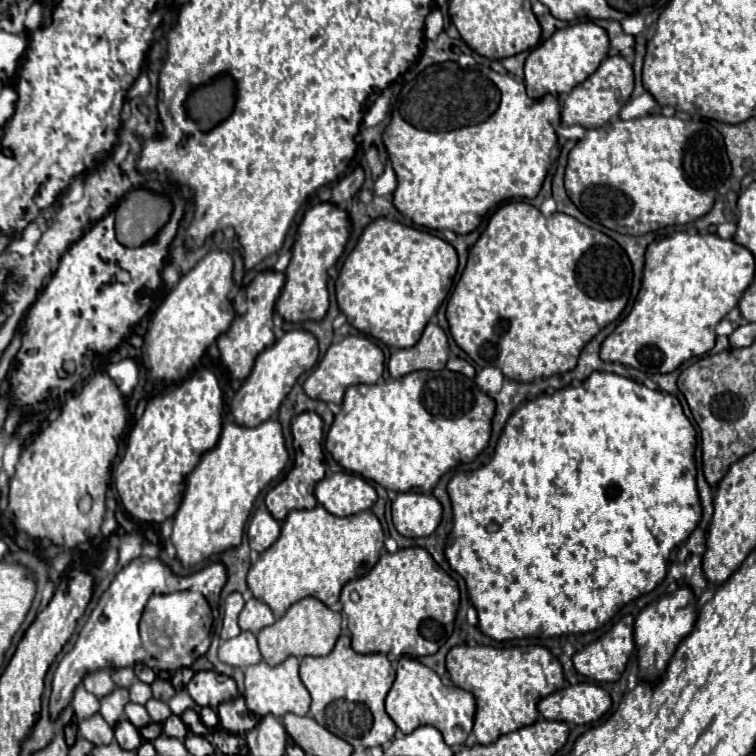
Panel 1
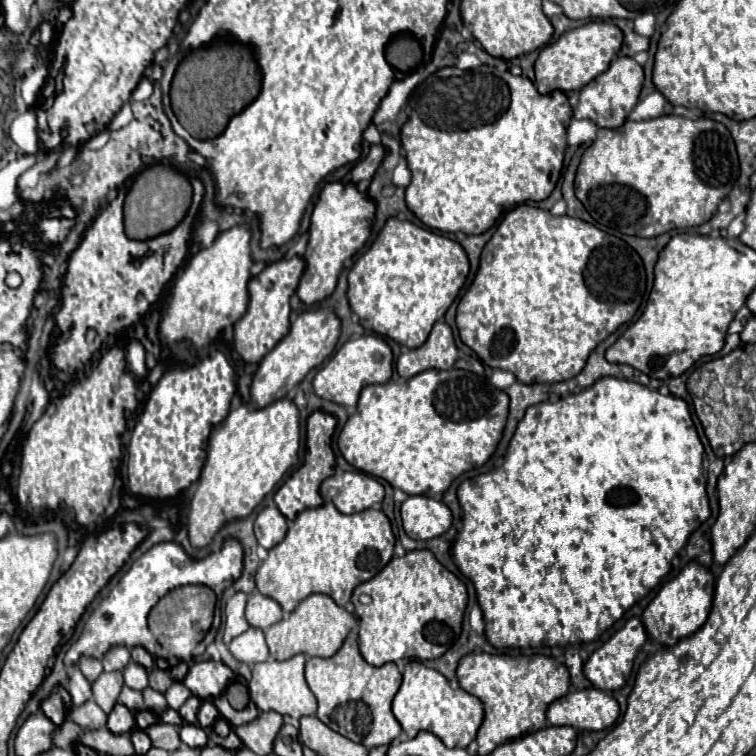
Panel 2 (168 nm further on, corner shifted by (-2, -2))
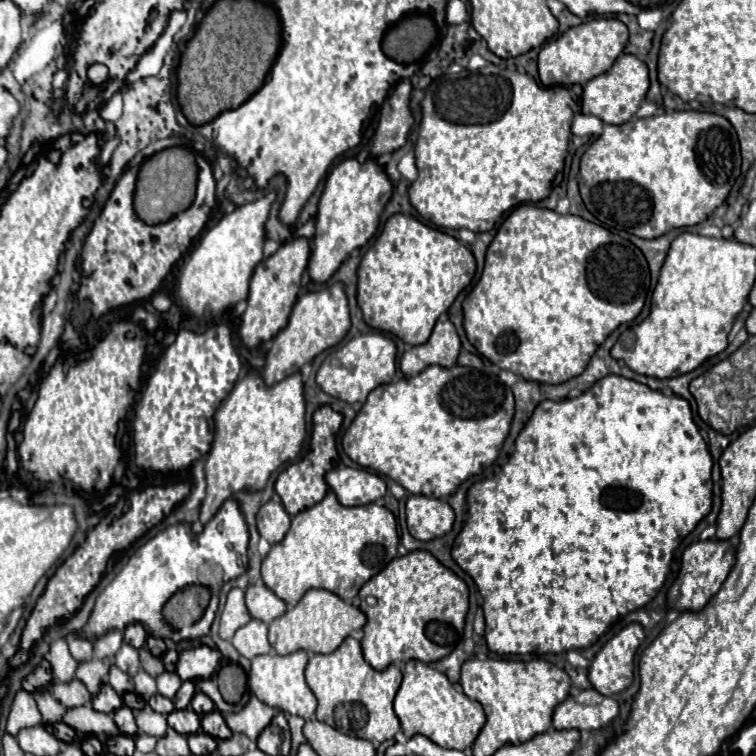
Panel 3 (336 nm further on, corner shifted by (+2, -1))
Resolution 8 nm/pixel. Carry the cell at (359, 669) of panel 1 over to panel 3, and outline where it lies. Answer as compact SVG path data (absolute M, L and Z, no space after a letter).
M346 637L334 653L312 655L306 665L306 683L318 699L316 719L330 723L340 733L382 743L400 731L400 721L392 709L392 701L402 683L402 673L394 665L384 671L372 669L364 661L356 639Z

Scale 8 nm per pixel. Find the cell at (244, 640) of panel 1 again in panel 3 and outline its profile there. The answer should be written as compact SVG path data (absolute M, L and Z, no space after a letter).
M252 619L250 623L246 623L236 631L236 635L232 637L232 645L246 659L254 659L256 655L272 651L266 635L268 635L268 625Z

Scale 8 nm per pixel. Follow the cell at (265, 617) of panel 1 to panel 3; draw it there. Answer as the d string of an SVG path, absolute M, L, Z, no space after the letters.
M256 581L248 585L246 589L246 607L252 619L258 619L262 623L272 623L276 617L280 617L286 611L286 603L278 599L262 581Z

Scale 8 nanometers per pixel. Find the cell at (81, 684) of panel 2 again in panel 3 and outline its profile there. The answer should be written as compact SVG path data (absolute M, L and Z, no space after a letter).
M58 639L56 643L52 643L50 653L48 653L46 659L48 659L50 665L52 665L54 681L58 681L58 683L70 683L70 681L76 677L78 663L76 663L74 657L70 655L68 643L66 643L64 639Z

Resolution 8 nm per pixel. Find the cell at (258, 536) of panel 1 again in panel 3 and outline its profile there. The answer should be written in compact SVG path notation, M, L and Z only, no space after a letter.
M270 499L266 505L260 507L256 515L256 527L260 537L264 537L270 545L284 539L290 527L290 515L284 511L278 499Z

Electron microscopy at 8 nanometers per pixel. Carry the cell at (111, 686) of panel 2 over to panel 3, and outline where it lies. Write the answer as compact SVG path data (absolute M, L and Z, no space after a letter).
M92 659L88 663L80 663L76 669L76 679L80 679L92 695L96 695L108 677L110 665L112 665L110 659L104 659L104 661Z

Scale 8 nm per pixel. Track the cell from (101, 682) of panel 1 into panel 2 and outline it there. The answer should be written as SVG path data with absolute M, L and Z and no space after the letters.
M80 656L78 666L80 666L82 674L84 674L90 682L94 682L94 680L102 674L102 662L96 660L96 658L90 658L90 656Z

